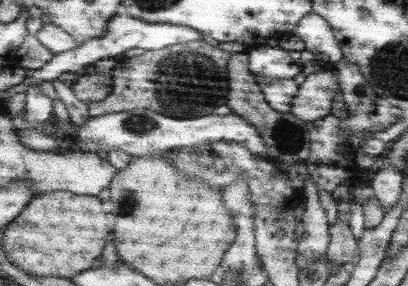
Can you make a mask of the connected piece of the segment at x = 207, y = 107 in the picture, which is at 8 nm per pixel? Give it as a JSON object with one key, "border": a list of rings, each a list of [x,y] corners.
{"border":[[[203,40],[180,42],[162,49],[143,51],[140,55],[118,59],[108,72],[112,91],[103,101],[87,105],[89,117],[128,111],[130,108],[148,108],[154,113],[175,120],[192,119],[212,113],[214,107],[225,105],[227,94],[226,62],[230,53],[206,44]]]}

